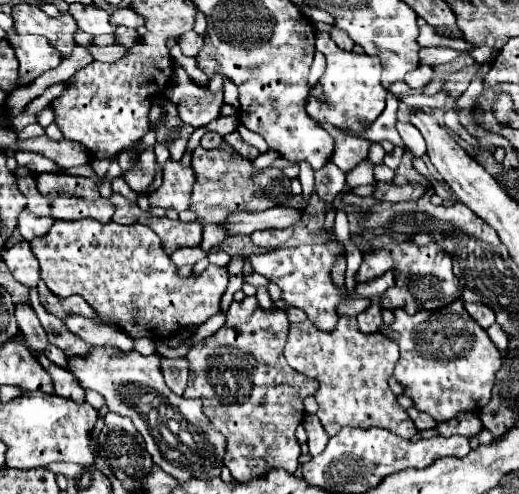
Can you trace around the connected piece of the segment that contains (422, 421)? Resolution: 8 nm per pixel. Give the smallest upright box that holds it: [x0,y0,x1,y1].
[407,408,435,430]

